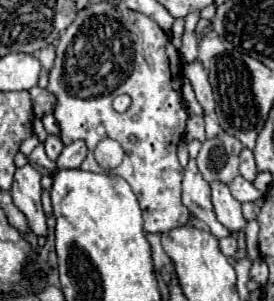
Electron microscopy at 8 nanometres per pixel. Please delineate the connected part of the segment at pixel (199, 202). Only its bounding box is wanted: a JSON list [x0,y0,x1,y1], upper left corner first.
[182,159,230,239]

